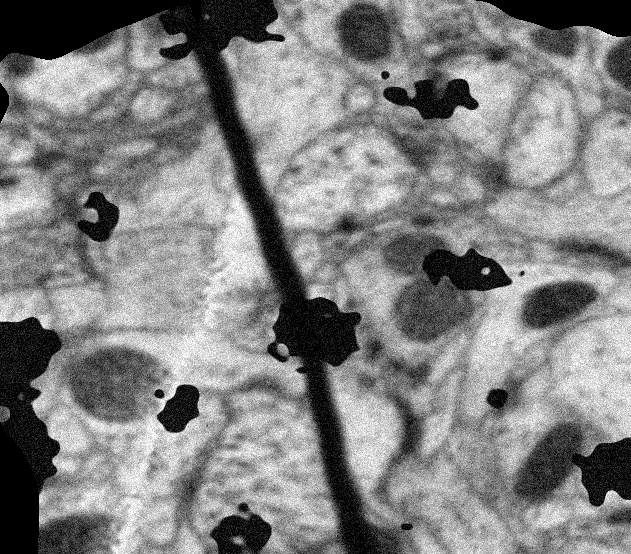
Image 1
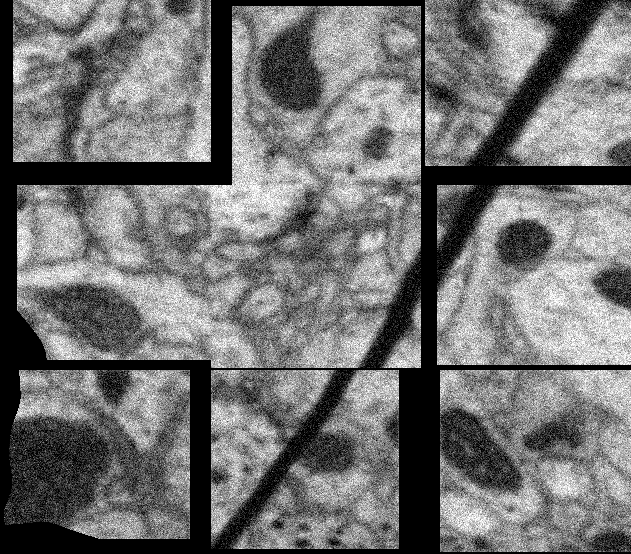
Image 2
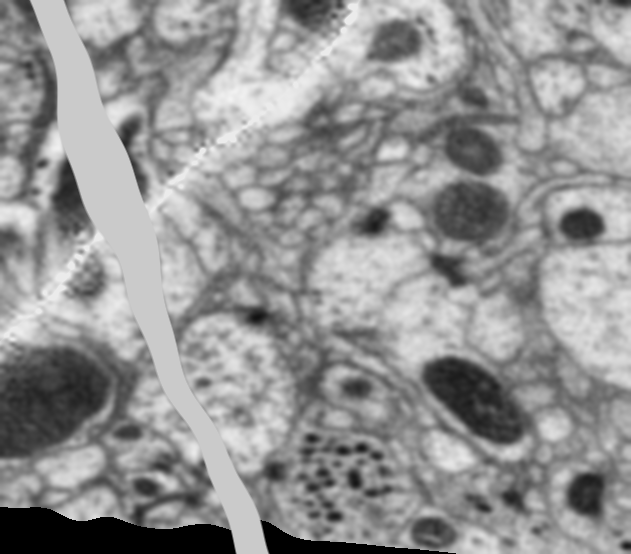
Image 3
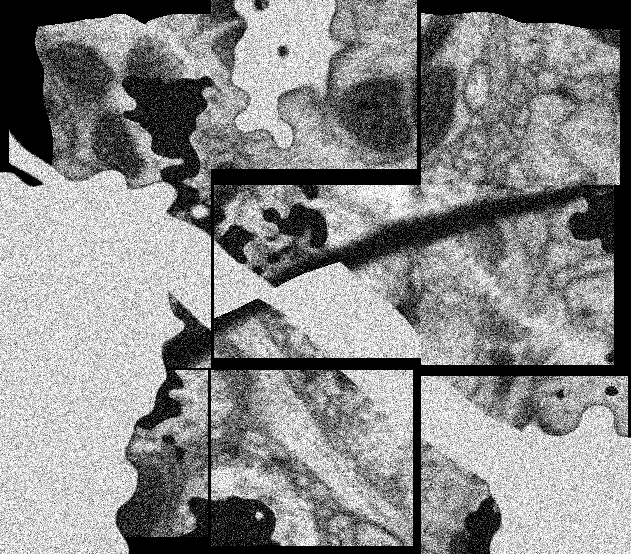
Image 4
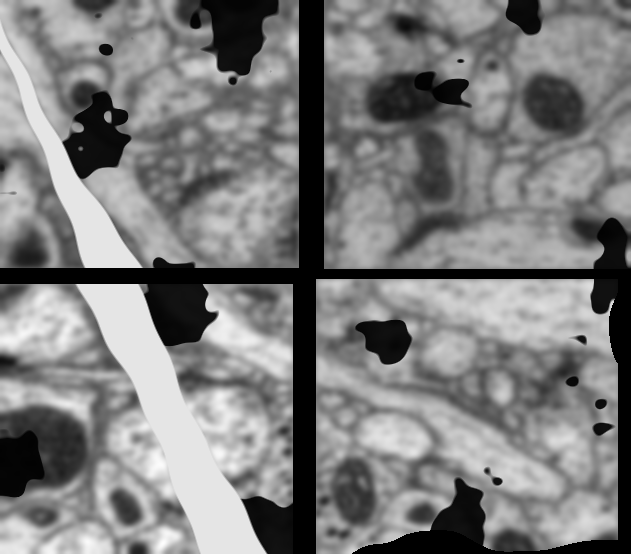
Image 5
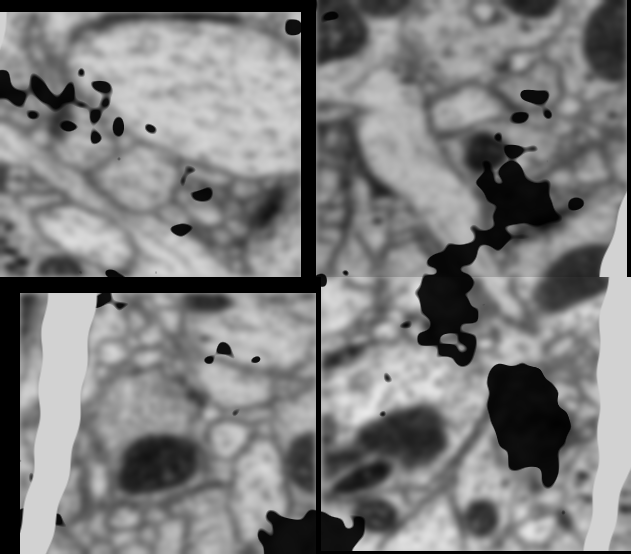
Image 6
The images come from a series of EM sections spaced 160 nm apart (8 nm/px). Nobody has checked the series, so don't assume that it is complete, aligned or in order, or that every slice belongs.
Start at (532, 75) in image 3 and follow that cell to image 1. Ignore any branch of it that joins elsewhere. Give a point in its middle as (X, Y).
(544, 141)

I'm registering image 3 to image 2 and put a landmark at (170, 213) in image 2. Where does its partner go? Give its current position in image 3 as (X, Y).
(161, 140)

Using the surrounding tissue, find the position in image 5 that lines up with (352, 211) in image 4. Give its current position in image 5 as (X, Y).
(167, 98)

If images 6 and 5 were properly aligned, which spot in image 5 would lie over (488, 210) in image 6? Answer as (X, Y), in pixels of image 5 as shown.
(142, 175)

